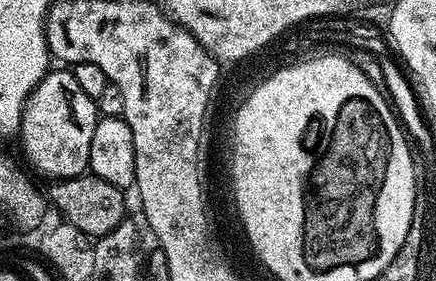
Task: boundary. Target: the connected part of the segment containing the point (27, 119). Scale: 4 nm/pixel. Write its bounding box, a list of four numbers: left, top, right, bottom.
[19,69,98,180]

